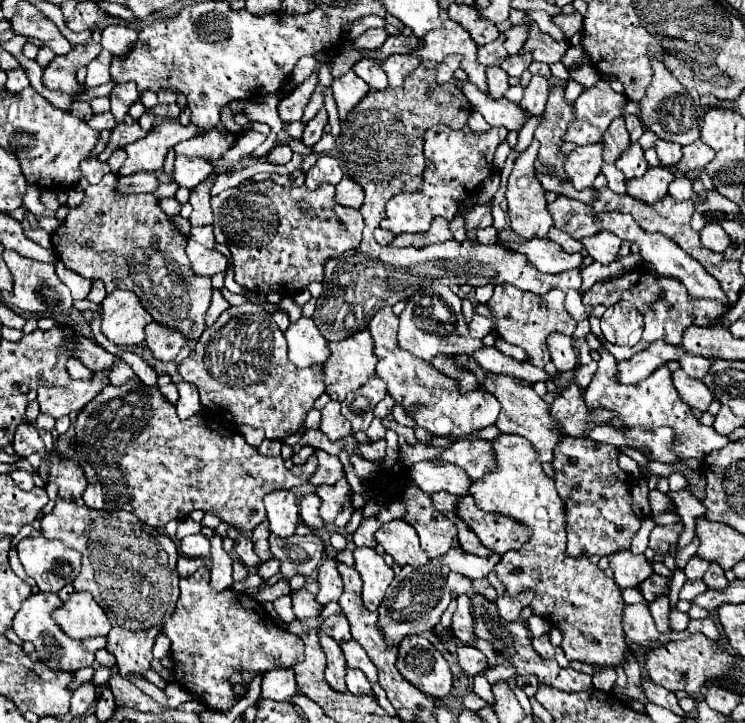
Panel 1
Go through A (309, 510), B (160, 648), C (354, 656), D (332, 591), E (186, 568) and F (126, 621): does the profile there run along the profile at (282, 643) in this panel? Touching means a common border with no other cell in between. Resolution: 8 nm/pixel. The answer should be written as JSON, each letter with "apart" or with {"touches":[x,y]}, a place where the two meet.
{"A":"apart","B":{"touches":[169,641]},"C":"apart","D":"apart","E":{"touches":[192,573]},"F":{"touches":[174,607]}}

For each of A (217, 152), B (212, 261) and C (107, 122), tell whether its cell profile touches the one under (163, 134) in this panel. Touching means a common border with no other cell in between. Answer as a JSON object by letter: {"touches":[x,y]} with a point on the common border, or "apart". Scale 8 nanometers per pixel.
{"A":{"touches":[202,135]},"B":"apart","C":"apart"}

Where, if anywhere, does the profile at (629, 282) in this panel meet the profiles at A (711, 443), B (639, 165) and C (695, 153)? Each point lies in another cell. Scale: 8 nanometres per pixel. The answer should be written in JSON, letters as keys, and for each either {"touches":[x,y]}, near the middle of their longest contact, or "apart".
{"A":{"touches":[608,352]},"B":"apart","C":"apart"}

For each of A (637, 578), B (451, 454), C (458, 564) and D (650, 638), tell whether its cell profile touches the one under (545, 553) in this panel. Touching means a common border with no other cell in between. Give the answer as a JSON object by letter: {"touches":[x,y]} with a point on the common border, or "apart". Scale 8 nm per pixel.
{"A":{"touches":[616,583]},"B":{"touches":[492,467]},"C":{"touches":[496,563]},"D":{"touches":[623,628]}}

